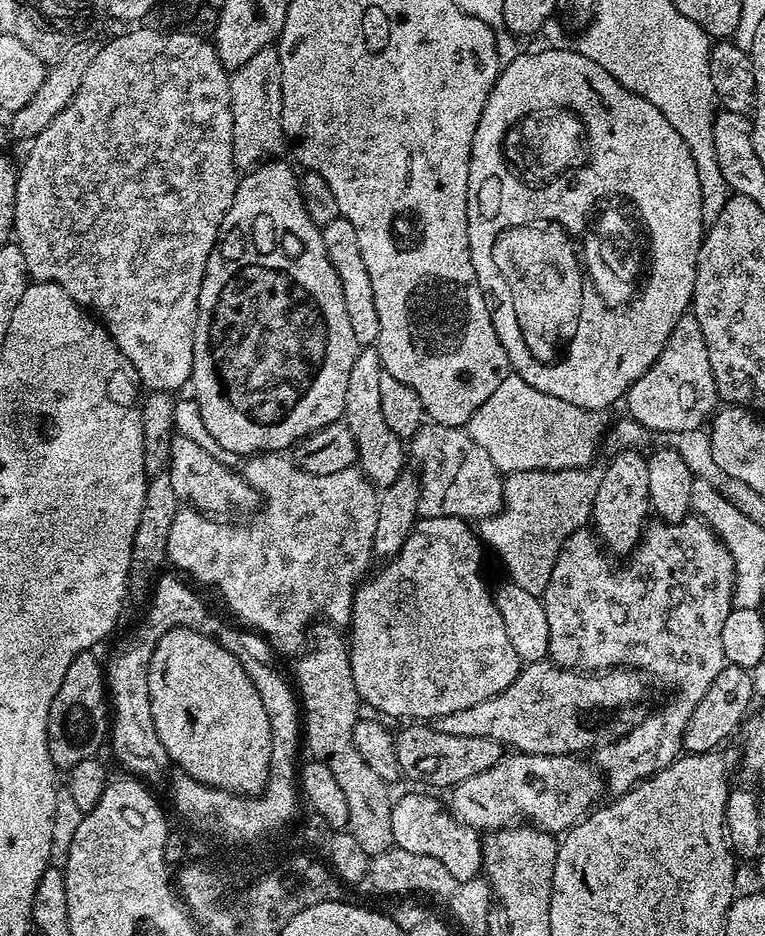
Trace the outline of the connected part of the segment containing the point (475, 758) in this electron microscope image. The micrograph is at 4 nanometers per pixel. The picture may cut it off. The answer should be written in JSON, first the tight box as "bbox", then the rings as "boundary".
{"bbox":[394,722,502,790],"boundary":[[[412,722],[407,726],[409,728],[401,727],[394,736],[399,771],[436,788],[448,790],[466,782],[466,778],[474,778],[474,774],[490,770],[502,755],[501,743],[490,738],[440,734],[424,722]]]}

